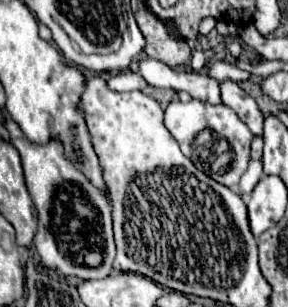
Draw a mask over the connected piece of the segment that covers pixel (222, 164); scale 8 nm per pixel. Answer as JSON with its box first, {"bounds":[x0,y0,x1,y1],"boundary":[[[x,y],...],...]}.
{"bounds":[164,99,252,187],"boundary":[[[200,99],[184,101],[170,101],[170,105],[164,111],[164,125],[172,133],[172,137],[180,143],[182,153],[208,177],[214,181],[236,187],[242,173],[248,167],[248,155],[250,155],[250,143],[252,133],[248,131],[246,123],[242,123],[234,109],[228,105],[212,105],[204,103]]]}

